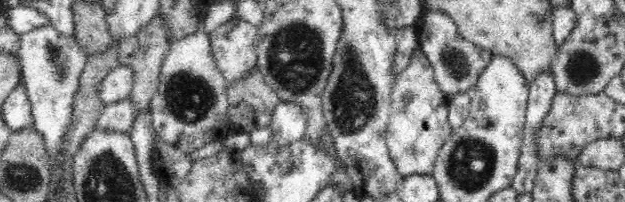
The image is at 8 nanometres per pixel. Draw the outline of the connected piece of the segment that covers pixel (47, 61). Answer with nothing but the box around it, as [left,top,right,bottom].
[16,25,88,171]

